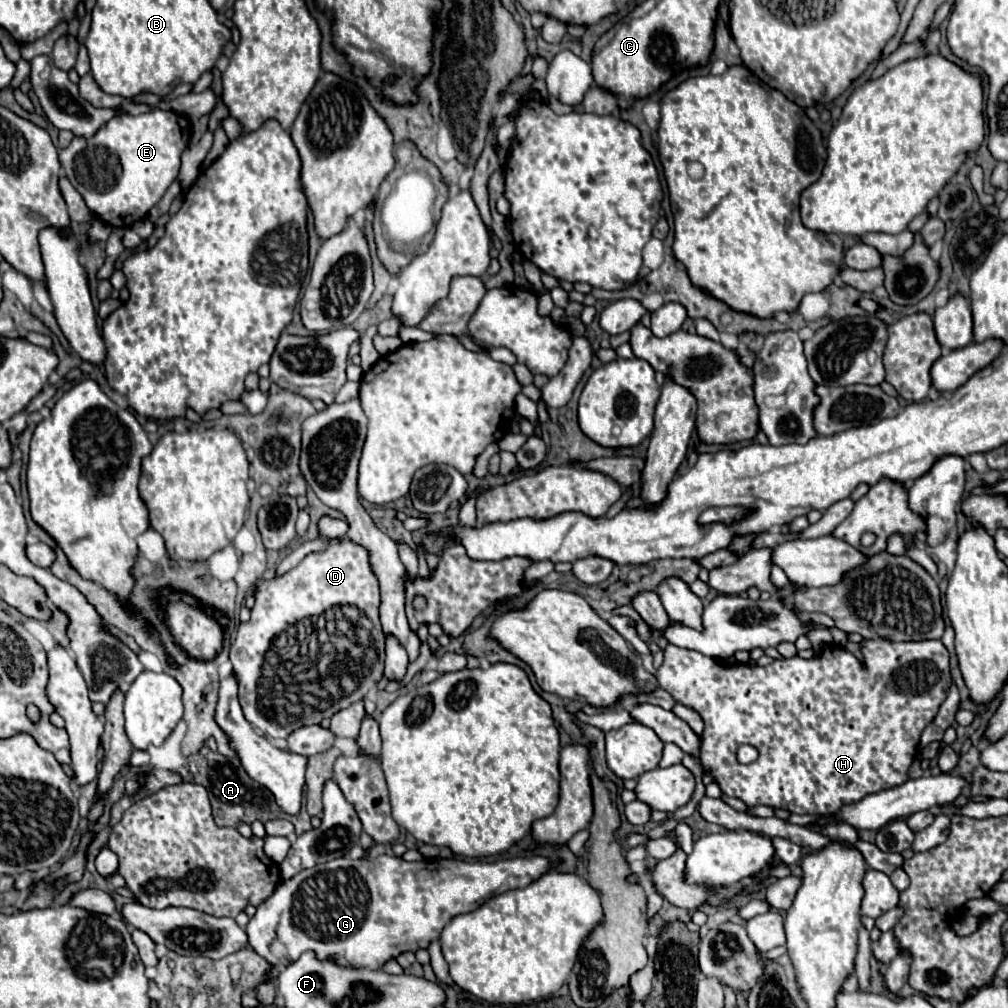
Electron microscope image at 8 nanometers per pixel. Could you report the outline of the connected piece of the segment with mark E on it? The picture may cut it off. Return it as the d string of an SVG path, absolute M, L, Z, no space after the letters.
M155 109L151 113L141 115L129 115L121 113L109 119L105 127L99 127L99 131L91 139L73 137L69 147L59 151L59 163L71 181L71 185L81 193L91 213L95 213L99 219L113 227L129 227L133 221L145 217L153 205L159 203L163 193L169 189L169 185L175 181L179 173L179 157L183 149L189 143L189 123L187 119L179 117L173 111Z

